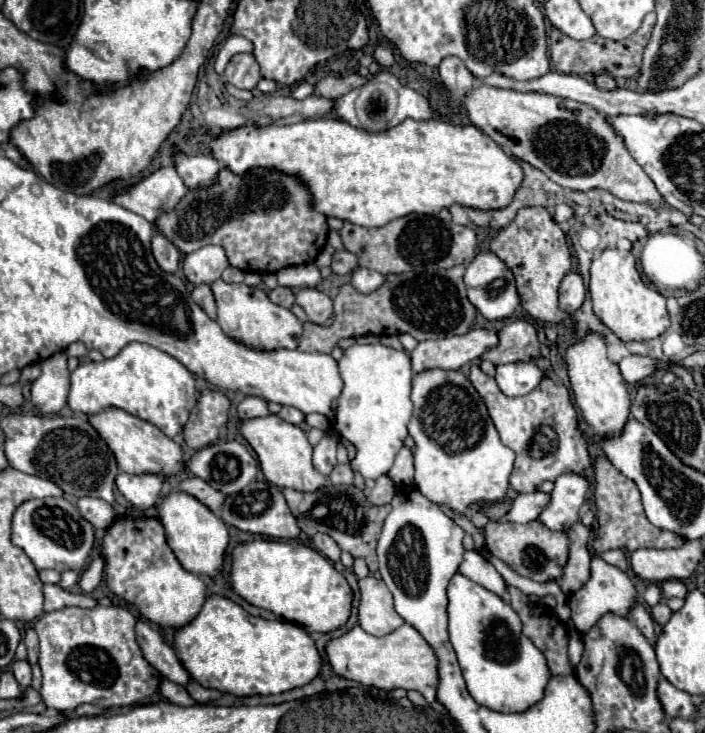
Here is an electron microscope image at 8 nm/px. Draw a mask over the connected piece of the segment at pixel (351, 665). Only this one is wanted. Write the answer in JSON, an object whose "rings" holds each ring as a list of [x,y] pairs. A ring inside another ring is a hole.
{"rings":[[[402,624],[392,634],[380,636],[380,638],[366,634],[360,626],[356,626],[350,632],[342,634],[340,638],[330,640],[326,646],[326,652],[330,658],[332,670],[344,678],[350,678],[366,686],[376,686],[382,690],[396,690],[396,688],[416,690],[426,698],[426,702],[436,700],[438,658],[432,646],[410,624]]]}

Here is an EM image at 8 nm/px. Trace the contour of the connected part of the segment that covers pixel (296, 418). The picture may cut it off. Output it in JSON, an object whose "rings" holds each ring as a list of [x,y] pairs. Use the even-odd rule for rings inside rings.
{"rings":[[[282,406],[282,410],[278,412],[278,416],[280,416],[282,420],[290,422],[290,424],[300,424],[300,422],[304,422],[304,414],[302,414],[300,410],[288,408],[288,406]]]}

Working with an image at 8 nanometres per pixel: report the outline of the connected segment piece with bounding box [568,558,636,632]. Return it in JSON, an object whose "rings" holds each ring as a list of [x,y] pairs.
{"rings":[[[592,558],[592,576],[590,580],[584,584],[584,588],[580,588],[578,592],[574,592],[568,598],[568,606],[572,610],[572,620],[578,632],[588,632],[606,612],[612,612],[616,616],[626,616],[630,612],[630,608],[636,602],[636,588],[632,584],[632,580],[626,576],[626,572],[618,570],[616,566],[606,564],[600,558]]]}

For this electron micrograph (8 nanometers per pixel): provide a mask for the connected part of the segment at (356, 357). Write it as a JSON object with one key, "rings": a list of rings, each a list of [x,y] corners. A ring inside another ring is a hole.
{"rings":[[[352,344],[344,350],[338,362],[344,380],[340,400],[336,400],[334,430],[356,446],[352,470],[364,478],[384,476],[404,446],[408,436],[408,422],[412,416],[412,362],[404,350],[394,350],[384,344]]]}

